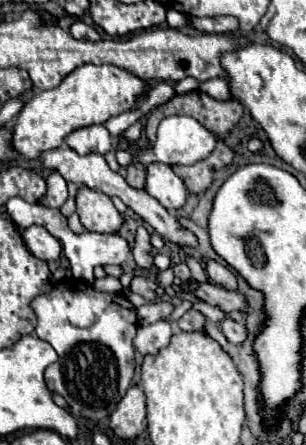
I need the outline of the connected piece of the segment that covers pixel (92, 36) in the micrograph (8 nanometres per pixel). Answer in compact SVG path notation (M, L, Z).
M75 20L75 22L71 24L71 34L73 34L77 40L101 40L101 36L97 34L97 30L91 28L91 26L87 26L87 24L81 22L81 20Z

